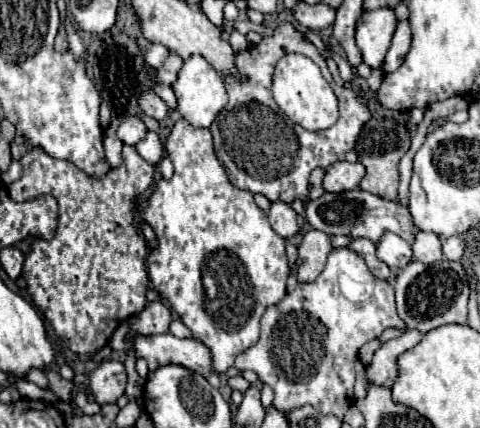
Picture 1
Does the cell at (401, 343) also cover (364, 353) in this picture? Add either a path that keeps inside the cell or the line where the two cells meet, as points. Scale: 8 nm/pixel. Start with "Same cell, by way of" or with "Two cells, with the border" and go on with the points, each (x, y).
Two cells, with the border (366, 367), (372, 362), (372, 357), (375, 355), (375, 352), (382, 346), (382, 344)

